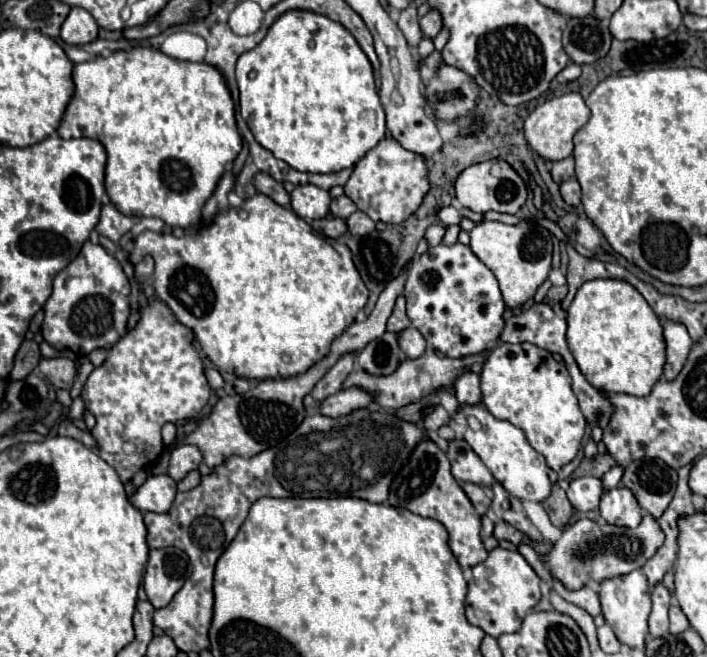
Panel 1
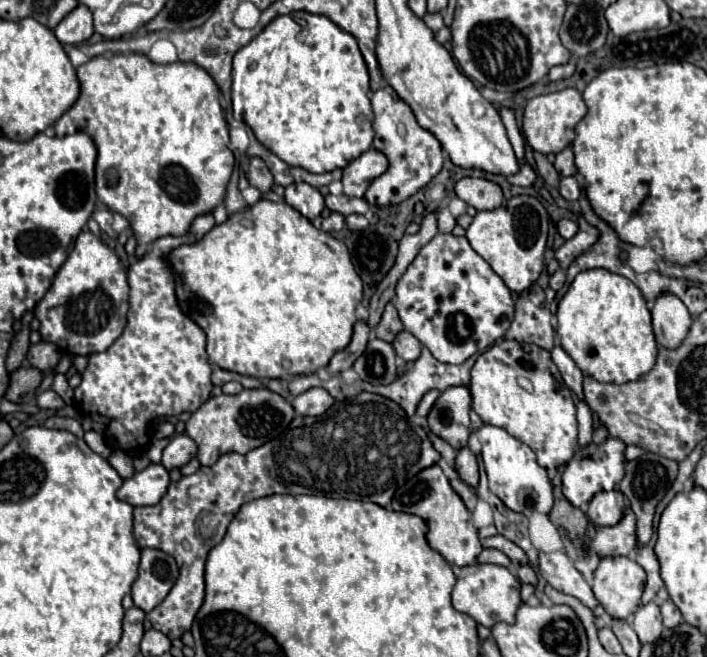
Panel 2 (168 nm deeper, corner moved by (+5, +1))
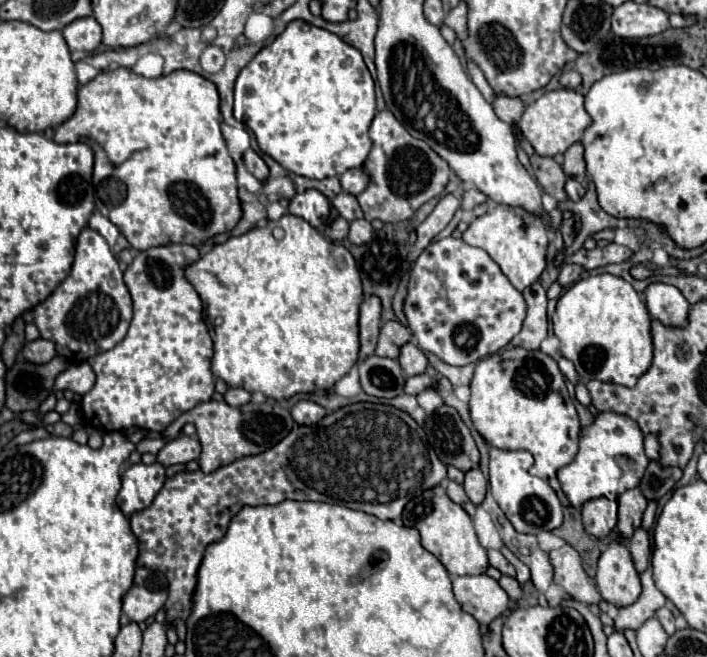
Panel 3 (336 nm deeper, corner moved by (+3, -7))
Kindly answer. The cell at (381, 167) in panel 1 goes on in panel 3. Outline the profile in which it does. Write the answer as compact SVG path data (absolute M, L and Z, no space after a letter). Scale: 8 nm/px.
M351 168L351 170L341 174L343 192L353 194L353 196L359 196L367 188L367 182L369 182L369 178L367 178L363 168Z

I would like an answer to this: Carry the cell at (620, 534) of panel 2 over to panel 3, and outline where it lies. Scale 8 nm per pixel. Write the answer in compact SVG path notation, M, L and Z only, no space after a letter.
M627 490L619 496L619 522L617 522L617 532L623 540L629 540L631 534L641 526L643 512L647 508L647 500L641 496L641 492Z

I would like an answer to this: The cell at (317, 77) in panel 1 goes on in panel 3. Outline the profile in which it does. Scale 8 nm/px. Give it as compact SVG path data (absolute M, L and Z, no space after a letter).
M293 20L285 30L239 72L235 82L235 116L253 130L261 152L275 158L285 170L305 178L329 178L357 168L371 150L367 134L375 116L375 84L357 48L345 44L329 30Z

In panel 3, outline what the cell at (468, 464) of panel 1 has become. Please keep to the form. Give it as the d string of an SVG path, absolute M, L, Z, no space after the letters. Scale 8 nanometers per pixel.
M471 468L469 472L465 472L465 484L463 484L467 496L471 498L473 504L481 504L481 500L485 498L485 490L487 490L487 480L481 474L479 468Z

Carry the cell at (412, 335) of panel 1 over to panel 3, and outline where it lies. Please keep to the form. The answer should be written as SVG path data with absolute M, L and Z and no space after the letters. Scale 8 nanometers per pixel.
M407 342L407 346L403 346L401 354L399 354L399 364L403 368L403 372L407 376L415 376L415 374L423 374L427 368L427 358L425 354L411 342Z

